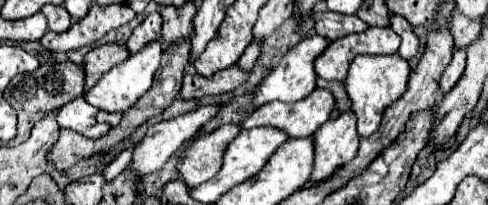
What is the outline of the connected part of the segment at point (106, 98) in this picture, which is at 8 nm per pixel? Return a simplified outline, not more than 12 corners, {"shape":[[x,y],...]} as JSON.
{"shape":[[160,41],[112,67],[84,93],[108,113],[130,109],[154,81]]}

